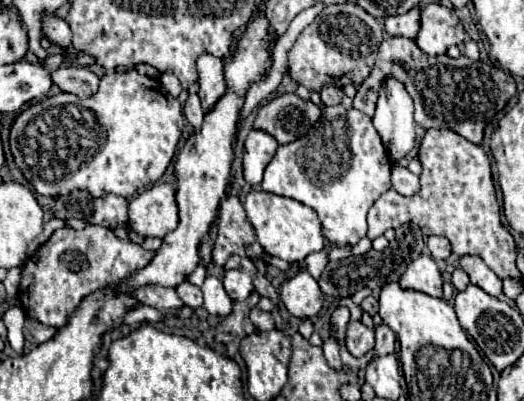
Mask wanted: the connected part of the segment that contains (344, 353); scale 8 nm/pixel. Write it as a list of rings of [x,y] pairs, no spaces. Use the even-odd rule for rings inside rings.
[[[339,342],[339,346],[340,346],[340,356],[341,356],[343,365],[348,367],[351,370],[360,370],[365,368],[375,356],[375,350],[372,349],[365,356],[358,359],[353,357],[348,352],[343,342]]]

